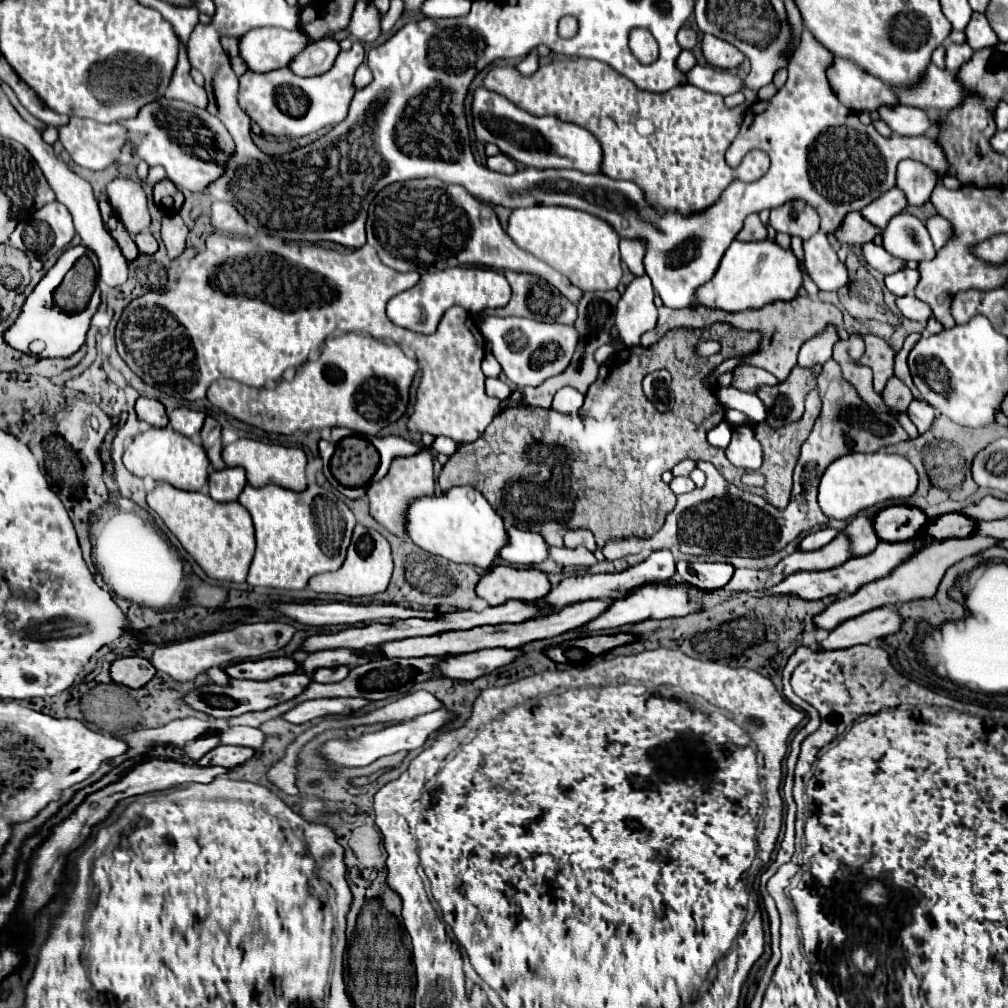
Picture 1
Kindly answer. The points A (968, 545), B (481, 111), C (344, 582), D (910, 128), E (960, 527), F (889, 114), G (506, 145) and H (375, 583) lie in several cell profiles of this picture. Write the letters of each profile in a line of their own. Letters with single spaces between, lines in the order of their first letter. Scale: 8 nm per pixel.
A
B G
C H
D F
E

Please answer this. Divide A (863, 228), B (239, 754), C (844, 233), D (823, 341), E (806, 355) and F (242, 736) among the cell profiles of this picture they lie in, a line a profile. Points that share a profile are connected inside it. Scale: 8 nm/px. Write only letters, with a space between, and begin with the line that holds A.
A C
B
D E
F

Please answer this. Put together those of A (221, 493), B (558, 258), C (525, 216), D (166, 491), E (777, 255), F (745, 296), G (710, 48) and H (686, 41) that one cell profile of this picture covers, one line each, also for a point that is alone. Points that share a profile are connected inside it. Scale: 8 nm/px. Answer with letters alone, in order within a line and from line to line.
A
B C
D
E F
G
H

